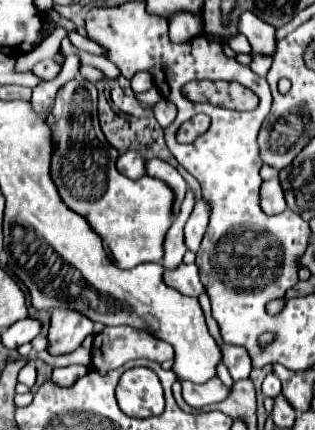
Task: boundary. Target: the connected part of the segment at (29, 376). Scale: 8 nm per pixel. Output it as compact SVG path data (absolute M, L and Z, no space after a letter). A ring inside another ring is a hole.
M30 362L28 366L24 366L24 370L20 370L18 382L28 384L28 386L34 386L36 384L36 366L34 366L34 362Z

